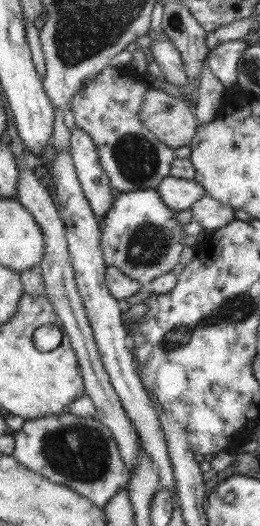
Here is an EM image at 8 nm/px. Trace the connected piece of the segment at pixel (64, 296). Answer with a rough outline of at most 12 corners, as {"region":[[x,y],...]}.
{"region":[[39,172],[17,201],[43,230],[45,294],[61,320],[96,421],[133,475],[138,434],[107,374],[77,290],[65,226]]}

